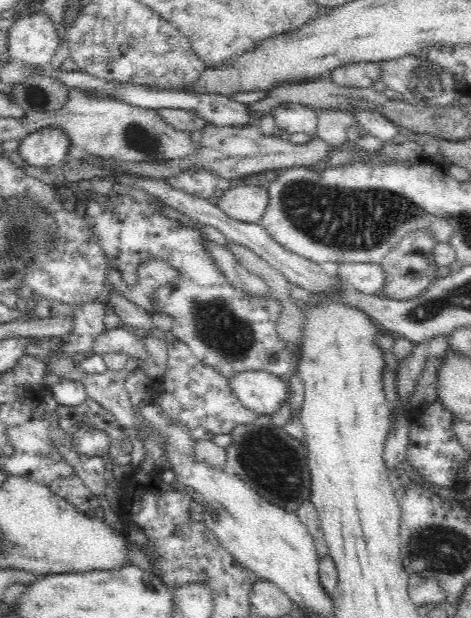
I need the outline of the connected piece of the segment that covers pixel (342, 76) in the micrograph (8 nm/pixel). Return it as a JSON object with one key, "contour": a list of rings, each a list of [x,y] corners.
{"contour":[[[346,64],[330,72],[327,78],[339,86],[370,89],[382,78],[382,64]]]}

